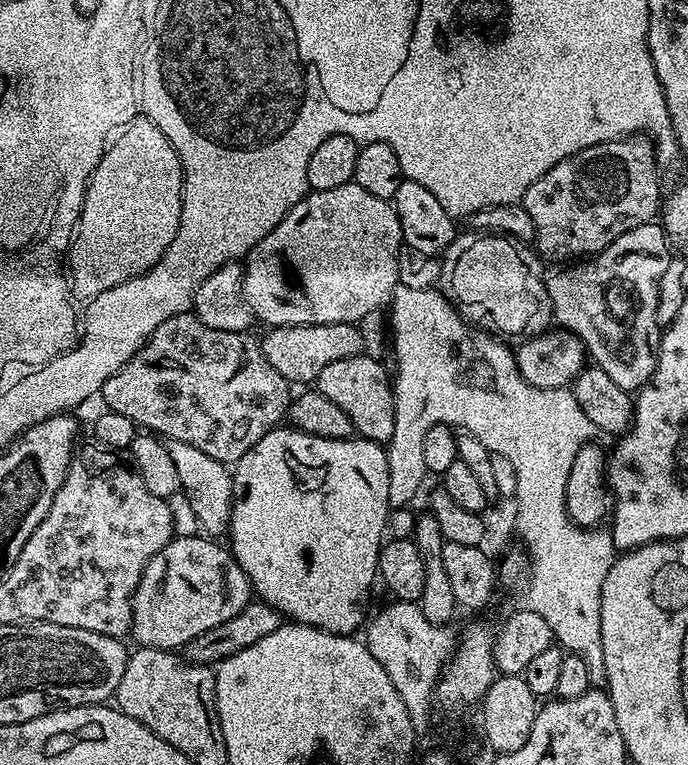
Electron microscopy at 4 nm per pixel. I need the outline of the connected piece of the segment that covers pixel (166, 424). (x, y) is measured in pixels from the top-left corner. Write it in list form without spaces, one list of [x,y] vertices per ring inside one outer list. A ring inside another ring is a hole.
[[[191,311],[166,318],[166,322],[162,322],[162,326],[158,326],[158,330],[154,330],[152,337],[132,355],[130,362],[122,365],[104,383],[102,389],[102,397],[104,396],[103,407],[130,418],[133,424],[137,426],[145,424],[148,427],[145,429],[148,429],[151,433],[159,434],[168,440],[189,443],[190,446],[194,446],[197,450],[202,450],[203,453],[210,455],[211,458],[220,460],[221,463],[227,466],[235,465],[236,461],[242,458],[242,454],[246,450],[253,448],[271,428],[277,427],[287,417],[288,405],[290,403],[290,395],[288,396],[288,388],[290,389],[289,380],[282,378],[282,374],[278,374],[278,370],[274,370],[274,366],[270,366],[270,362],[266,362],[259,343],[255,339],[252,341],[250,337],[251,335],[248,332],[210,330],[210,326],[203,324]]]

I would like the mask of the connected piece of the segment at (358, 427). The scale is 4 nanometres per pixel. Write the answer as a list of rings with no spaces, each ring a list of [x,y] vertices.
[[[361,354],[354,358],[342,358],[342,362],[330,362],[326,370],[322,370],[318,381],[318,390],[342,406],[346,414],[350,414],[353,429],[363,439],[387,442],[394,434],[394,384],[390,372],[383,368],[380,360]]]

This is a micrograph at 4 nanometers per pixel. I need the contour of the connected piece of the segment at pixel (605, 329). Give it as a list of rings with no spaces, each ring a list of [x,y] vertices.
[[[659,223],[643,224],[616,238],[610,246],[591,257],[575,261],[546,280],[548,297],[551,300],[553,319],[559,327],[572,332],[584,344],[591,363],[609,375],[629,394],[640,391],[648,384],[657,368],[657,349],[661,337],[657,322],[658,286],[663,271],[672,259],[670,243]]]

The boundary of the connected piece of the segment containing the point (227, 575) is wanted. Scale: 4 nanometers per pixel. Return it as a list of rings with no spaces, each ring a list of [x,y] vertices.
[[[197,534],[192,537],[176,536],[166,546],[162,546],[162,550],[158,550],[158,554],[154,554],[154,558],[150,558],[150,562],[136,587],[136,593],[132,595],[132,627],[130,636],[131,639],[137,640],[135,642],[137,645],[145,648],[161,648],[164,652],[183,650],[187,648],[190,642],[194,642],[194,638],[198,638],[198,634],[206,634],[206,630],[214,630],[214,626],[222,626],[222,622],[230,622],[230,618],[234,618],[234,614],[242,611],[253,599],[254,593],[252,585],[248,583],[248,576],[240,569],[238,562],[232,557],[231,551],[227,547],[219,548],[215,542],[217,542],[215,539],[209,538],[204,534]]]

